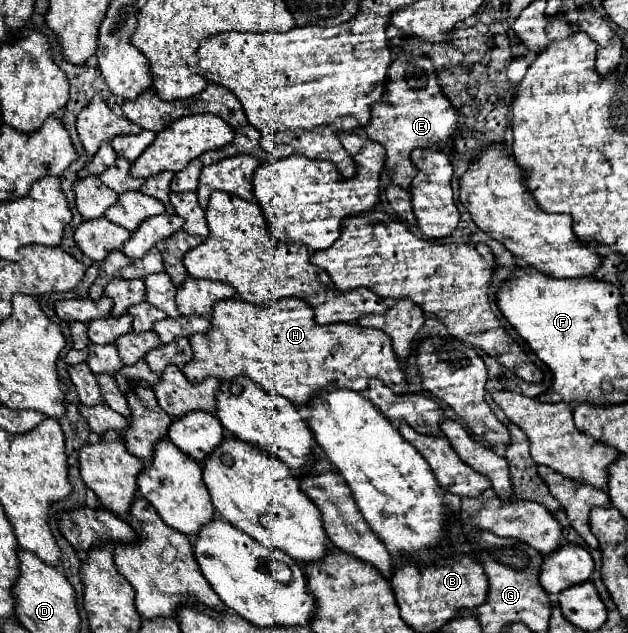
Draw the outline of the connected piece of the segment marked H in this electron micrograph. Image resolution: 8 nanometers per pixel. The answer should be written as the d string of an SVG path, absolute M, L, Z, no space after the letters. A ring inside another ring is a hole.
M230 298L230 300L218 300L212 306L212 328L204 334L190 336L190 346L194 352L194 358L182 368L186 378L196 384L202 382L208 376L216 376L220 380L232 380L236 376L248 376L252 382L258 386L282 394L294 404L308 404L310 398L330 386L342 386L342 388L352 388L356 392L364 392L368 388L370 378L382 380L388 388L394 392L404 392L406 390L406 376L400 368L400 362L396 360L396 354L392 350L390 338L376 328L362 328L359 324L314 324L314 314L312 308L300 300L300 298L280 298L274 300L268 306L260 304L250 304L240 298Z

